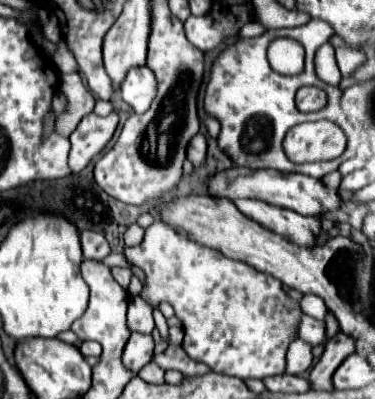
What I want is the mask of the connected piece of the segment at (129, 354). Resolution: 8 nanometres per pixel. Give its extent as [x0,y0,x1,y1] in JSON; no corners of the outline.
[123,331,153,373]

